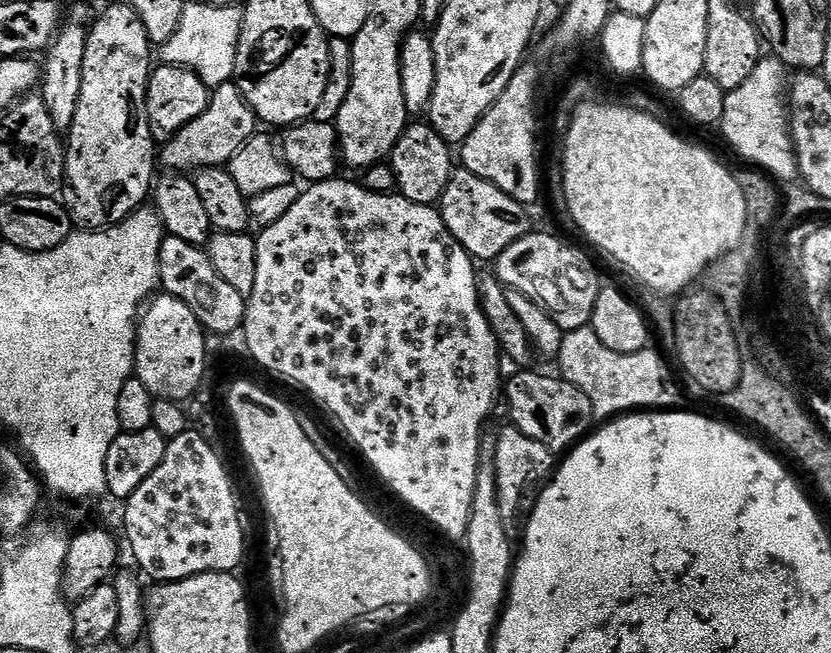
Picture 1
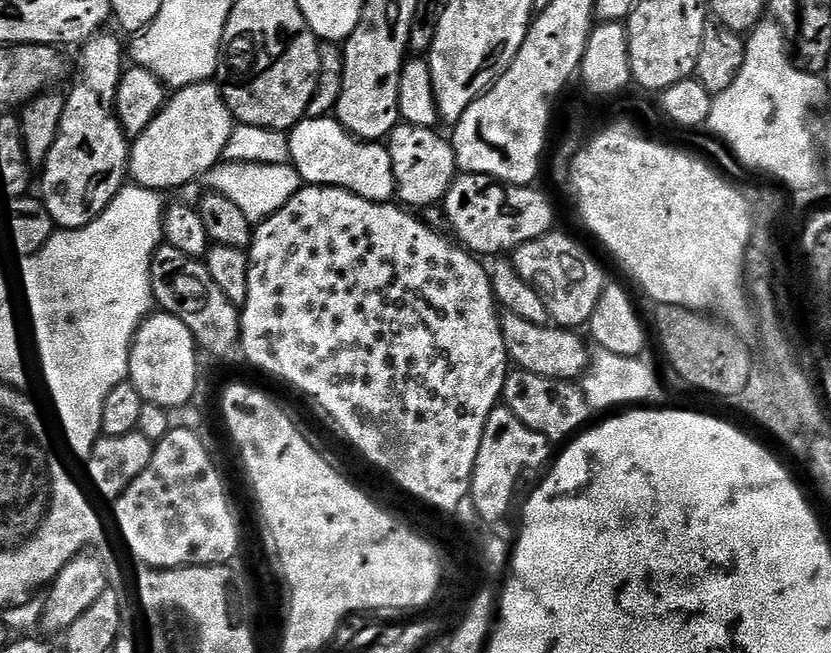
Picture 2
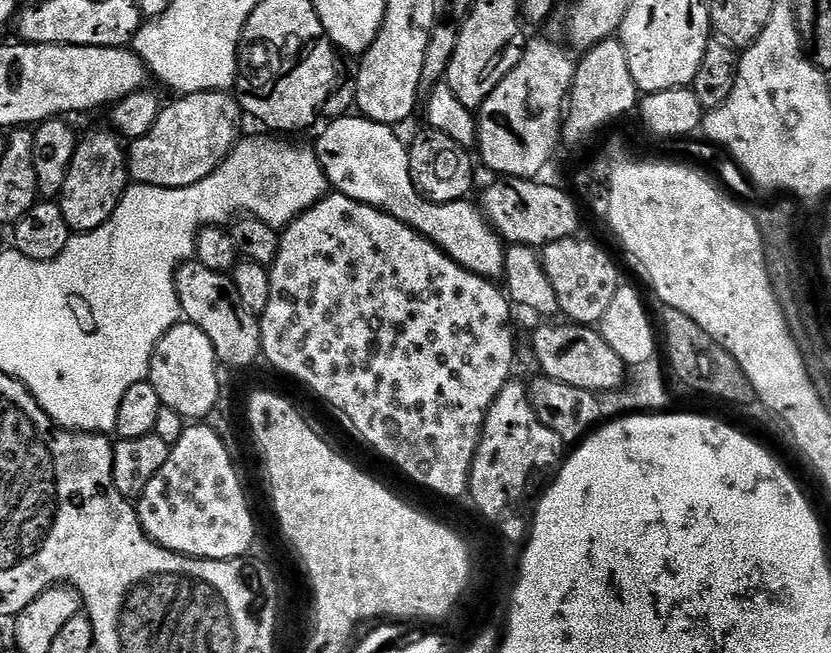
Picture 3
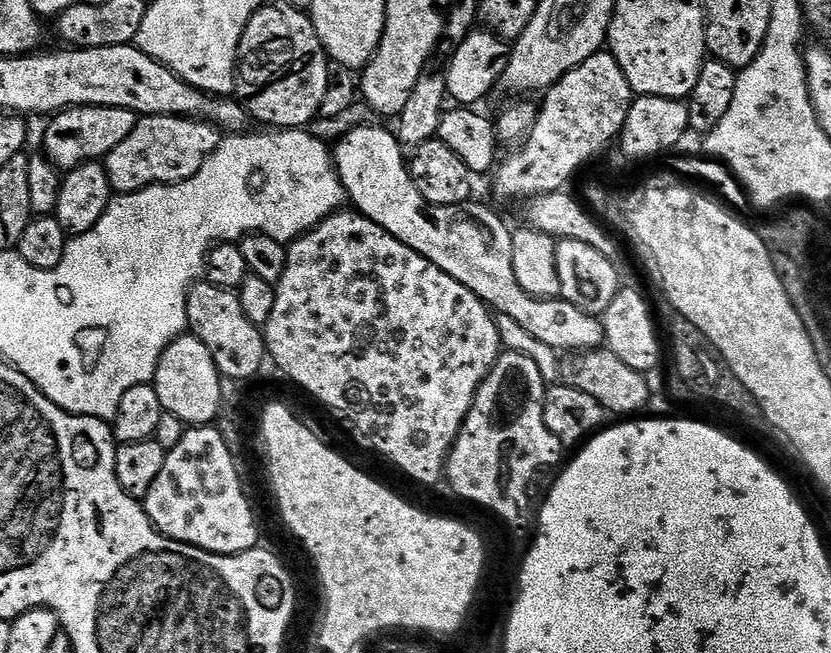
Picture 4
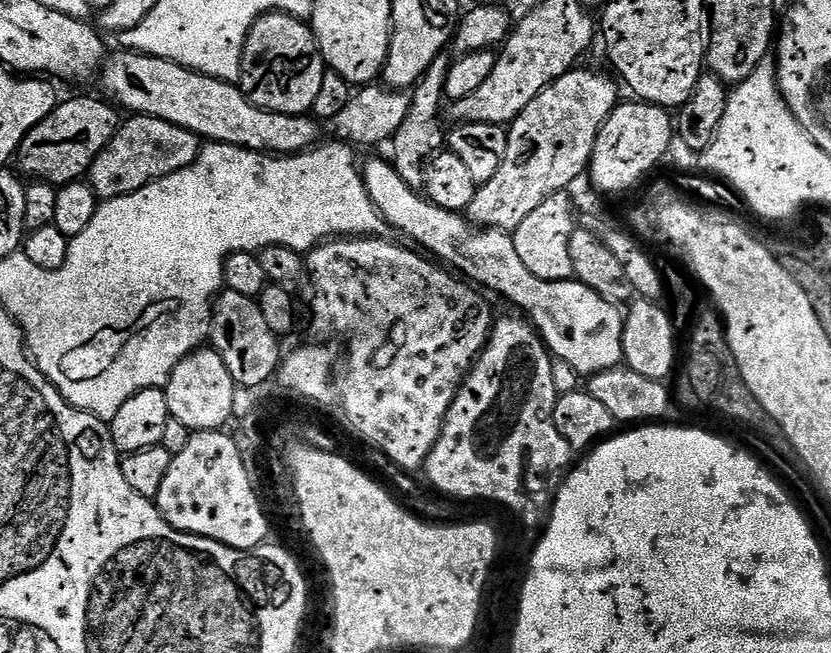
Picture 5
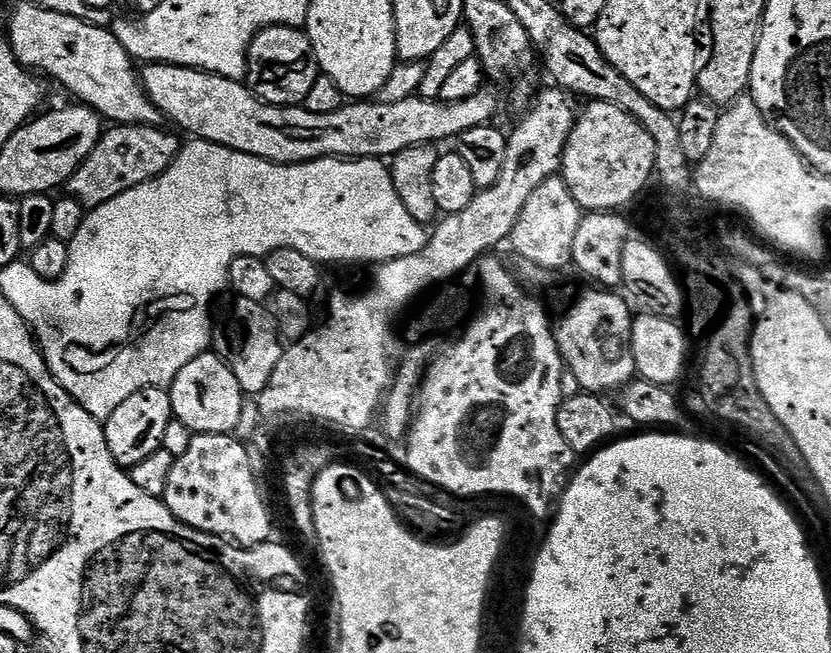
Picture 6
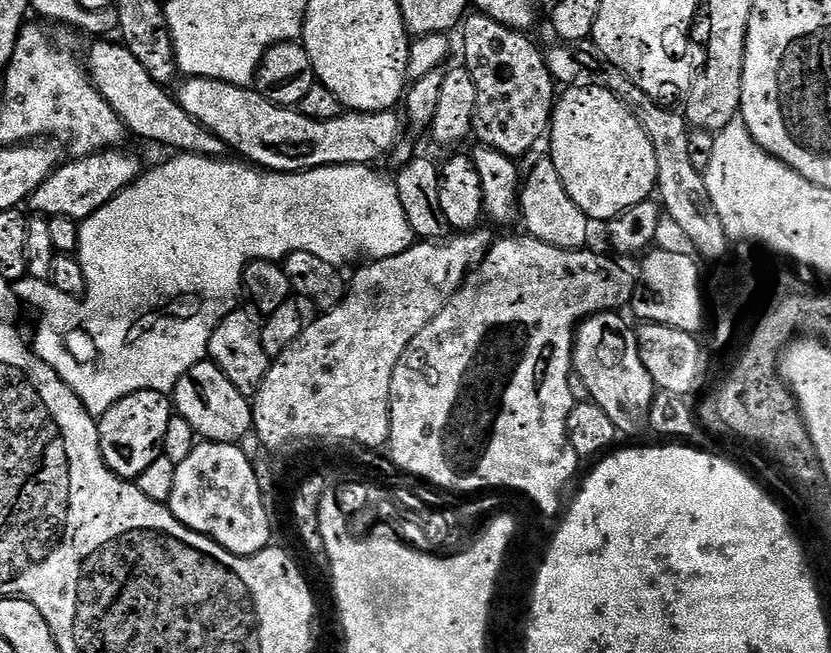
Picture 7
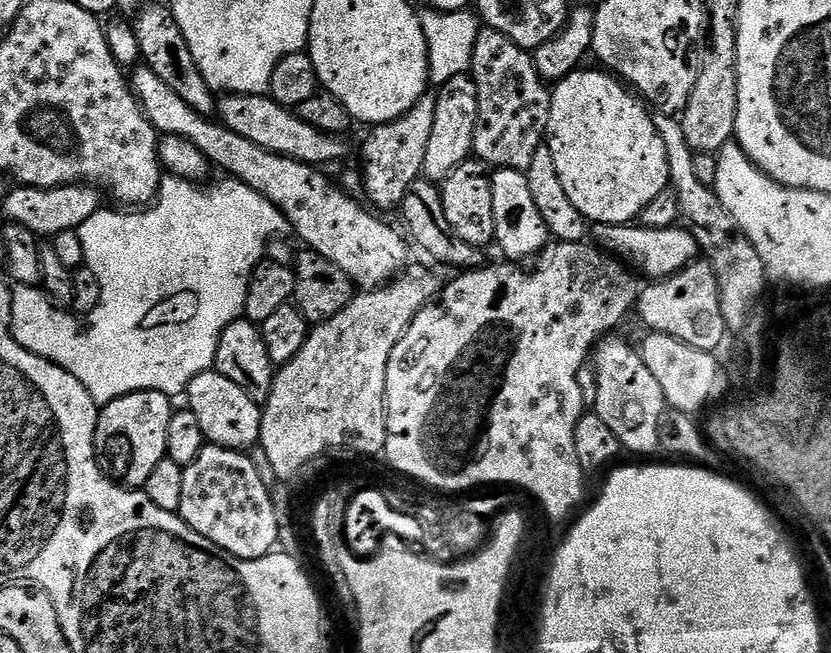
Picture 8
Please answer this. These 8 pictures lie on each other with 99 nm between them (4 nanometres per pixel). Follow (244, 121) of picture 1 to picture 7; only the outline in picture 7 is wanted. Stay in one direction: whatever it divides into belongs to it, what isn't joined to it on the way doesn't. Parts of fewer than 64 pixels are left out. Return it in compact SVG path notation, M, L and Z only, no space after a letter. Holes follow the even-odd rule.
M117 146L103 152L92 152L89 156L69 159L42 186L38 186L38 190L34 190L26 202L27 207L32 207L37 217L65 216L77 222L90 218L118 193L125 192L145 171L146 164L134 153L124 150Z

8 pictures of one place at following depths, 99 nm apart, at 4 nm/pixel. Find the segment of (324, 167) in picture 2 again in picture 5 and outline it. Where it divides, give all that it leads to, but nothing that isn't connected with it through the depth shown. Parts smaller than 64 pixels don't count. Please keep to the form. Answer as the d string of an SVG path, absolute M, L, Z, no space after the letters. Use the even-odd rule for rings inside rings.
M387 159L386 161L368 160L365 164L363 161L362 175L366 190L387 225L392 227L393 224L416 243L429 248L429 250L426 249L429 253L434 252L439 261L451 266L457 273L467 277L469 281L475 282L477 285L485 284L490 291L505 296L510 303L517 304L522 311L528 312L524 313L527 319L532 327L540 333L540 337L544 339L544 345L548 347L548 351L559 363L561 360L562 363L569 364L574 371L581 372L581 377L584 378L598 374L602 370L621 367L624 364L624 318L626 312L617 301L607 300L602 293L594 291L582 280L575 278L571 280L543 280L538 278L538 274L530 274L530 270L526 270L526 265L522 263L522 258L518 258L518 250L514 250L514 242L509 233L503 232L500 228L481 228L459 212L442 210L442 206L438 206L417 189L408 186L399 177L394 164Z

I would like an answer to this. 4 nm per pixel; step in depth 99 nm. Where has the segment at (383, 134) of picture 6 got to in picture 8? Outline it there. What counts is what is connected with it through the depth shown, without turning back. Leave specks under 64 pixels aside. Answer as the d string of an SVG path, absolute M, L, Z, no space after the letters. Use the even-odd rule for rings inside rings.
M228 94L219 101L218 120L234 134L242 134L242 138L250 138L254 146L262 146L267 152L297 160L303 164L325 166L340 160L347 154L348 148L339 136L331 136L322 130L314 130L295 111L283 108L267 95L238 96Z

